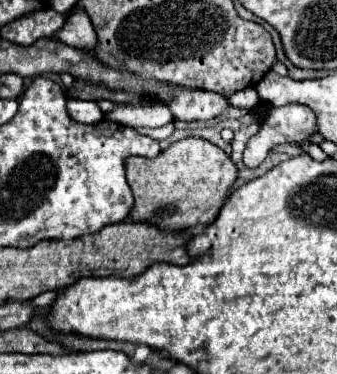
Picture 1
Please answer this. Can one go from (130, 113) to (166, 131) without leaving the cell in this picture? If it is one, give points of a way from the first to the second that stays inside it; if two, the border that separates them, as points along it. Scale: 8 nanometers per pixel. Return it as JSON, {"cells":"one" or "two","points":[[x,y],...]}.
{"cells":"two","points":[[136,129],[138,127],[160,128],[166,126],[167,124],[170,124],[173,121]]}

